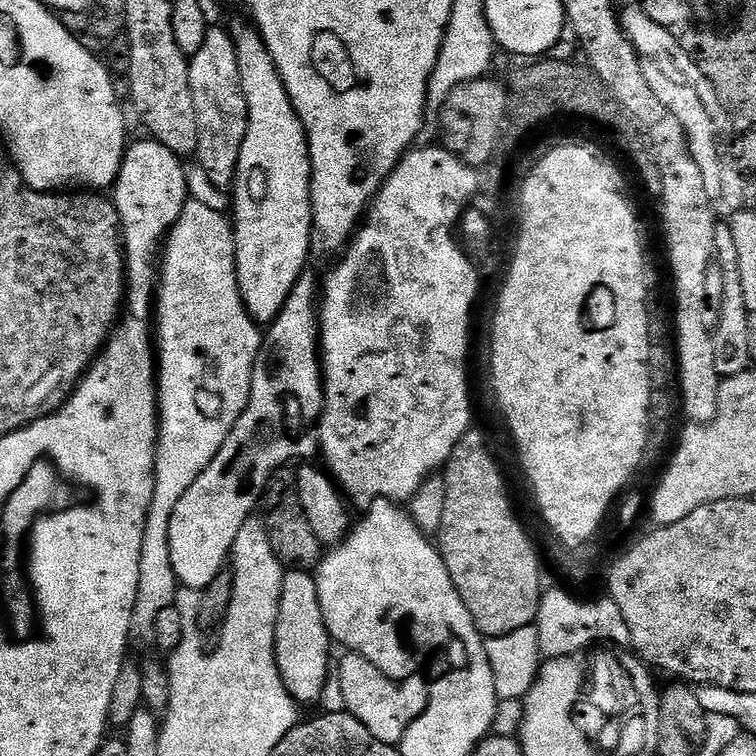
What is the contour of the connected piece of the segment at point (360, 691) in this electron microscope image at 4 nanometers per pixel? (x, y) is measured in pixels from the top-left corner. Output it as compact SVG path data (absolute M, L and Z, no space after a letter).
M345 651L343 655L340 665L337 668L335 665L334 674L342 686L342 698L346 698L346 711L358 718L358 722L362 722L362 726L366 726L366 730L378 738L378 742L399 745L414 719L414 712L408 709L408 696L400 689L403 687L382 674L374 662L362 658L362 654Z

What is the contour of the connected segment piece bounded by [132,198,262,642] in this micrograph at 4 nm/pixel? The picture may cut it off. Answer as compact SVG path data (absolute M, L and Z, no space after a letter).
M196 198L189 199L184 205L182 214L178 218L178 222L172 227L162 245L162 259L158 264L158 287L154 297L154 348L158 353L158 375L156 377L156 387L158 389L158 411L160 414L160 441L156 444L156 485L154 486L154 498L152 505L148 511L146 518L146 530L142 538L142 566L138 574L138 598L134 602L134 610L132 611L132 631L138 637L152 642L155 638L154 626L157 621L157 615L162 607L160 600L160 592L167 590L171 584L177 583L176 576L172 572L172 563L170 562L170 546L168 545L168 531L170 530L170 514L174 514L174 506L178 506L178 498L182 498L182 494L186 494L189 484L194 482L194 478L198 478L198 474L202 474L202 470L206 470L206 466L210 466L210 462L214 462L214 458L218 454L218 450L222 450L222 442L226 442L226 438L230 434L230 430L234 430L234 422L238 422L238 418L242 418L242 414L248 405L250 398L250 386L252 385L252 375L254 374L254 366L256 359L260 353L260 345L262 343L262 328L257 324L251 316L248 315L246 306L242 302L242 294L238 290L238 274L236 273L236 239L232 233L234 224L227 215L224 216L216 208L211 208L208 204Z

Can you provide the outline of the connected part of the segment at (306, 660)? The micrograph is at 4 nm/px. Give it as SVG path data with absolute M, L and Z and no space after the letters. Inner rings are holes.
M285 571L284 581L282 582L282 598L280 599L280 605L278 606L278 622L274 629L274 635L276 635L276 644L274 643L276 665L280 671L282 682L286 686L286 690L292 696L293 700L296 701L297 705L319 705L322 694L328 685L328 677L330 675L330 664L328 668L328 659L332 656L334 641L326 630L326 618L322 618L322 602L318 602L316 577L311 571Z

